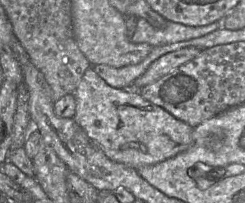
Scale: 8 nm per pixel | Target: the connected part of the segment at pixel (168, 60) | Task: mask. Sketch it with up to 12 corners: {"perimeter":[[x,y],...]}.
{"perimeter":[[188,46],[154,61],[131,86],[140,91],[189,62],[201,49]]}

